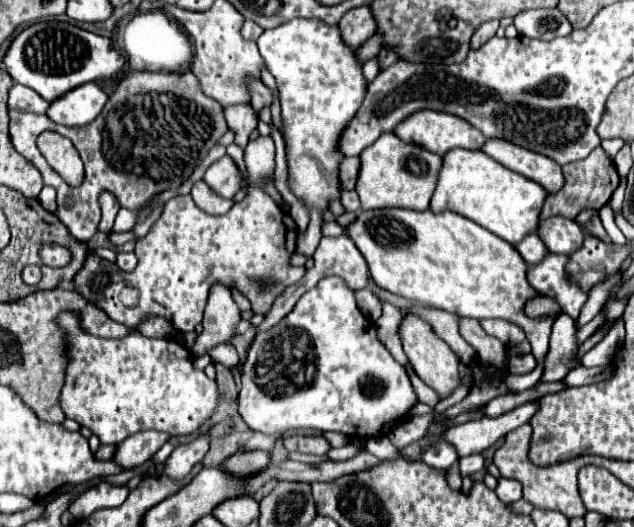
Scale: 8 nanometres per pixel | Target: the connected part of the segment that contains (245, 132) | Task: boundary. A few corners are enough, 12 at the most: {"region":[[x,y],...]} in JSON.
{"region":[[251,103],[227,107],[225,119],[237,133],[235,143],[245,147],[257,127]]}

